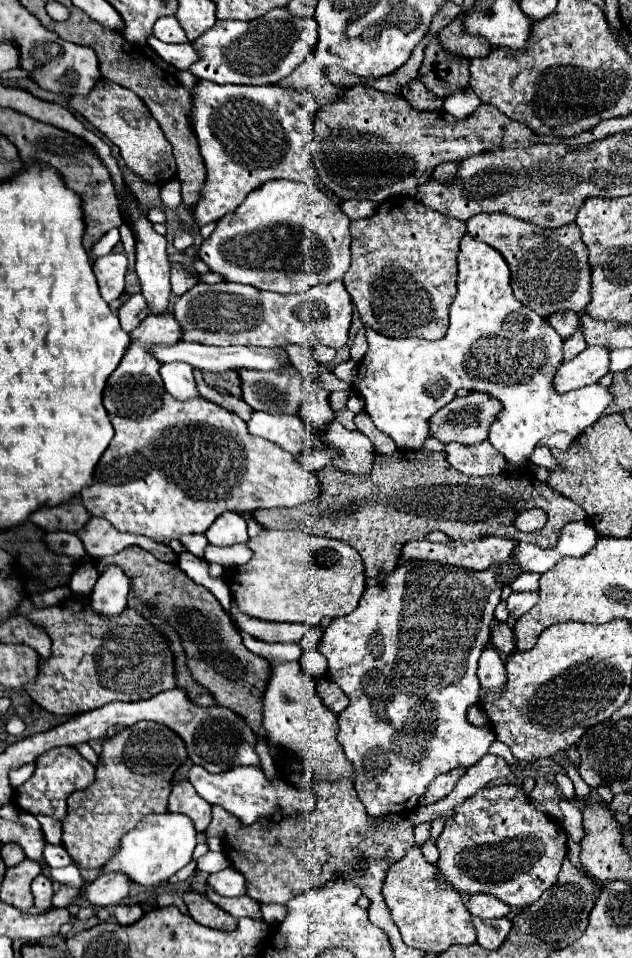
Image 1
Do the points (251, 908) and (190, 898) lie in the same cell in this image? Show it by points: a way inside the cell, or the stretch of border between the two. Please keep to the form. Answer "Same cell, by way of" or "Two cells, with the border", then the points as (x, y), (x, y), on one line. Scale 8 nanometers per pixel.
Two cells, with the border (204, 894), (213, 904), (216, 904), (219, 908), (222, 908), (225, 912), (238, 919)

